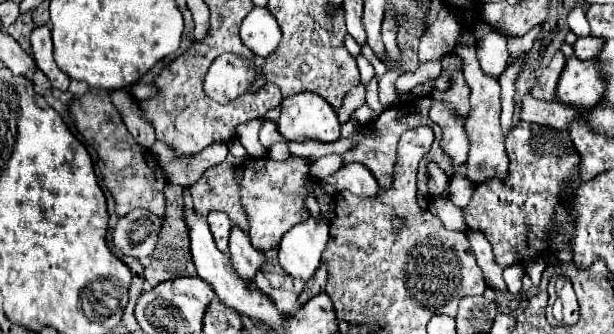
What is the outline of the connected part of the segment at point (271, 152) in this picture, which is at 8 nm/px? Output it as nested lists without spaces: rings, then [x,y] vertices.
[[[277,143],[268,150],[268,157],[275,161],[284,161],[291,156],[285,143]]]

